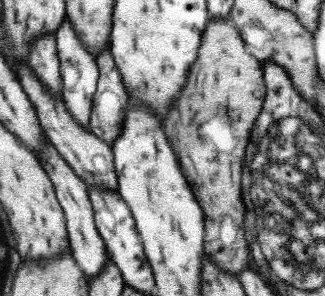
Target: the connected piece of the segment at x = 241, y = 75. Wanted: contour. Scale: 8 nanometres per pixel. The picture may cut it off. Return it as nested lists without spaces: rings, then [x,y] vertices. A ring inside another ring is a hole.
[[[215,16],[207,26],[206,35],[203,36],[199,59],[195,60],[195,65],[189,73],[191,73],[191,81],[187,81],[187,89],[183,89],[178,101],[171,104],[171,112],[163,121],[164,129],[199,204],[205,210],[206,254],[209,254],[210,258],[214,259],[214,262],[217,262],[222,269],[229,270],[235,276],[240,277],[243,269],[249,267],[249,264],[253,266],[250,242],[246,241],[247,207],[243,198],[242,177],[245,171],[246,149],[266,103],[267,86],[264,65],[247,49],[246,41],[231,17]]]

